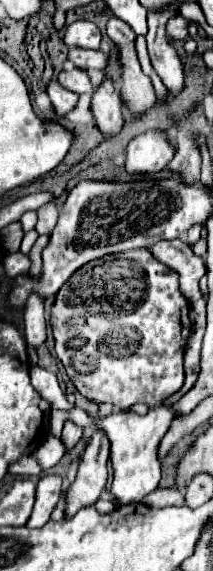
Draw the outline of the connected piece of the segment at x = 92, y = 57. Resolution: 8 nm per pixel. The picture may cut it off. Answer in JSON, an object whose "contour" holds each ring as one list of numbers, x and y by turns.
{"contour":[[74,47,74,49,70,49,68,59,76,67,86,69,86,71,90,71,90,69,104,71,106,65,108,65,108,53,104,53,100,49,80,49,80,47]]}

